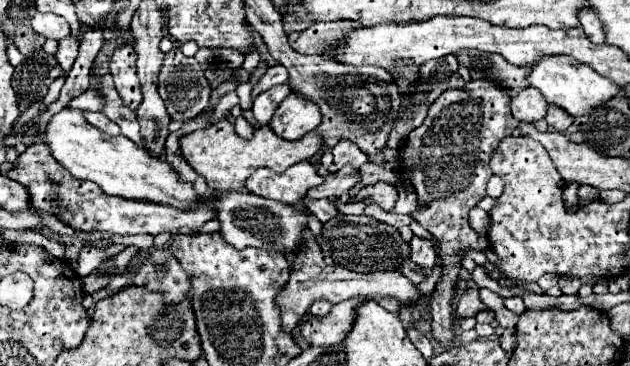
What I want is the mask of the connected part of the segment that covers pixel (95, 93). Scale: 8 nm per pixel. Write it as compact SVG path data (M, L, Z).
M98 82L90 84L90 88L84 94L80 94L78 98L74 98L70 102L70 108L90 110L90 112L102 112L102 108L104 108L104 96L100 92L100 84Z

